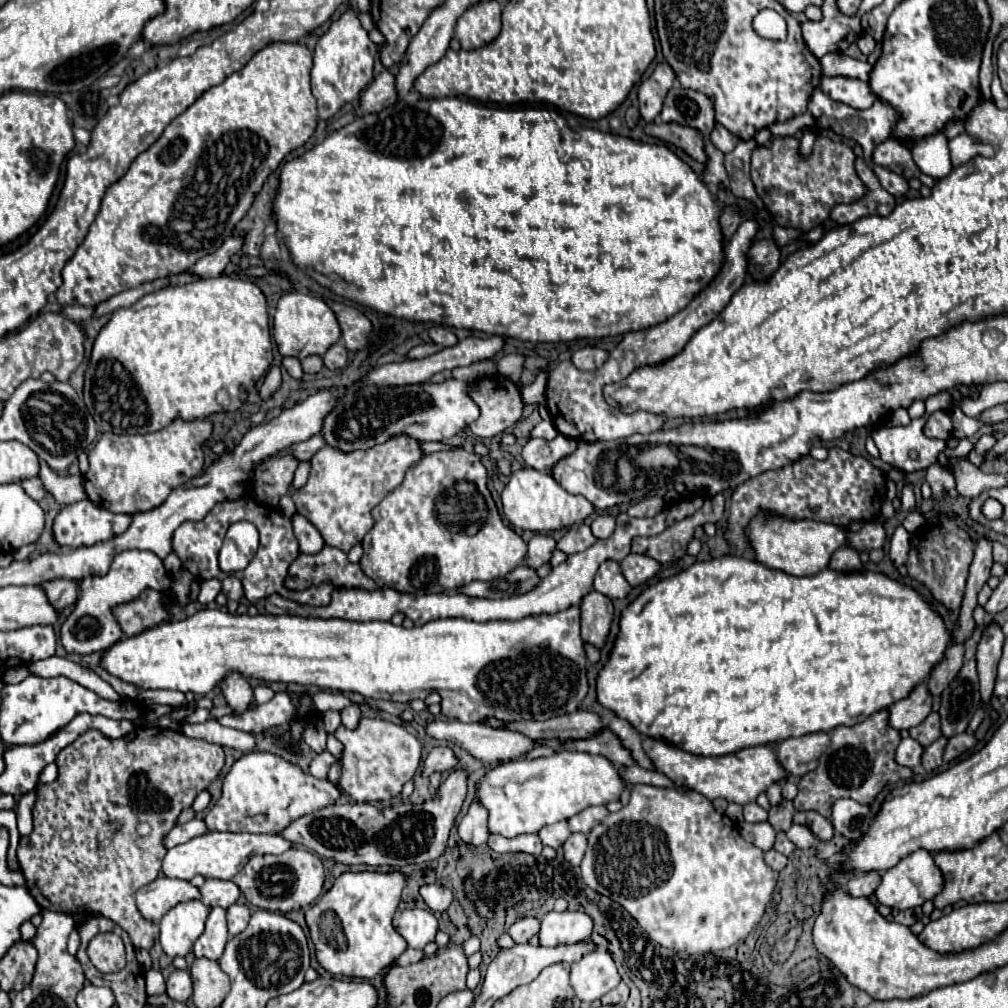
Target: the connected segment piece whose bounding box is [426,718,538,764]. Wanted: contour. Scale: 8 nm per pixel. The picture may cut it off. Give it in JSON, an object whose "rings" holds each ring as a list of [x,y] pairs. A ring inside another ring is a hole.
{"rings":[[[434,720],[426,726],[428,734],[432,738],[438,738],[438,740],[448,740],[460,748],[464,748],[468,754],[472,754],[476,760],[480,762],[490,762],[490,764],[496,764],[496,762],[508,762],[508,760],[516,760],[520,758],[524,752],[532,750],[538,746],[538,742],[530,740],[528,736],[520,734],[520,732],[512,732],[512,730],[504,730],[504,728],[492,728],[492,726],[486,726],[486,724],[464,724],[464,722],[458,722],[458,720]]]}

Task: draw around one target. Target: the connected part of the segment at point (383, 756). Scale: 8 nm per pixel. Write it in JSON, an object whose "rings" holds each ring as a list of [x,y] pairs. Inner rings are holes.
{"rings":[[[362,718],[358,730],[346,730],[340,726],[334,734],[342,744],[342,780],[340,788],[354,802],[384,802],[400,796],[404,782],[412,780],[422,756],[422,744],[404,726],[380,720]]]}

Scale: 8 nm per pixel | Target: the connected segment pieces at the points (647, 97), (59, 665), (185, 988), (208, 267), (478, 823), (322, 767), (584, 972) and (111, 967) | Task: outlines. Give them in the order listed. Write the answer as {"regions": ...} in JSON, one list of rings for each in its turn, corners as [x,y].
{"regions":[[[[662,62],[654,68],[654,72],[650,74],[650,78],[646,78],[640,88],[638,88],[638,100],[640,100],[640,116],[646,122],[652,122],[664,104],[664,98],[668,94],[668,90],[672,88],[674,82],[674,70]]],[[[54,656],[54,658],[46,658],[42,662],[29,663],[28,668],[32,670],[32,674],[36,676],[42,676],[42,678],[54,678],[54,676],[66,676],[82,686],[86,686],[88,690],[96,692],[100,698],[104,700],[118,700],[120,696],[116,694],[116,690],[104,682],[96,672],[68,660],[68,658],[60,658],[60,656]]],[[[174,970],[170,974],[170,978],[166,980],[166,994],[172,998],[172,1000],[178,1000],[178,1002],[186,1002],[190,996],[192,996],[192,978],[186,970]]],[[[230,236],[214,254],[208,254],[206,258],[200,258],[200,260],[198,260],[194,266],[190,266],[186,272],[192,272],[192,274],[198,276],[200,280],[216,278],[216,276],[224,274],[226,264],[230,262],[230,258],[232,258],[234,254],[240,252],[240,246],[242,246],[242,238]]],[[[472,800],[468,814],[462,818],[462,822],[460,822],[460,826],[458,826],[460,838],[462,838],[466,844],[472,844],[472,846],[484,844],[484,842],[488,840],[488,836],[490,836],[486,820],[488,820],[486,808],[484,808],[478,800]]],[[[324,750],[322,754],[316,754],[316,756],[314,756],[314,760],[312,760],[312,764],[310,764],[310,774],[312,774],[314,778],[326,778],[328,768],[330,768],[334,762],[336,762],[336,758],[334,758],[328,750]]],[[[594,950],[586,954],[580,962],[572,964],[570,986],[582,1002],[594,1002],[616,988],[620,974],[612,956],[604,950]]],[[[98,934],[88,944],[88,958],[90,962],[104,974],[112,974],[126,966],[124,958],[124,944],[122,938],[116,934]]]]}

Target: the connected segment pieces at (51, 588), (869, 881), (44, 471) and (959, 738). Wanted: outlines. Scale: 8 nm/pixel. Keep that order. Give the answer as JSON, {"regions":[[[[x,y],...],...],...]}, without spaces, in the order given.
{"regions":[[[[56,578],[56,580],[38,584],[38,588],[42,588],[46,592],[46,598],[54,606],[56,612],[62,612],[64,608],[72,606],[78,600],[78,582],[76,580]]],[[[876,870],[862,872],[862,874],[856,874],[848,882],[848,892],[852,896],[872,896],[874,890],[878,888],[878,884],[880,884],[880,874]]],[[[40,462],[40,480],[44,488],[56,498],[60,504],[72,504],[86,498],[82,476],[60,476],[46,462]]],[[[967,732],[956,734],[948,740],[946,750],[944,750],[944,762],[952,762],[958,756],[962,756],[966,750],[970,750],[976,744],[976,738]]]]}

